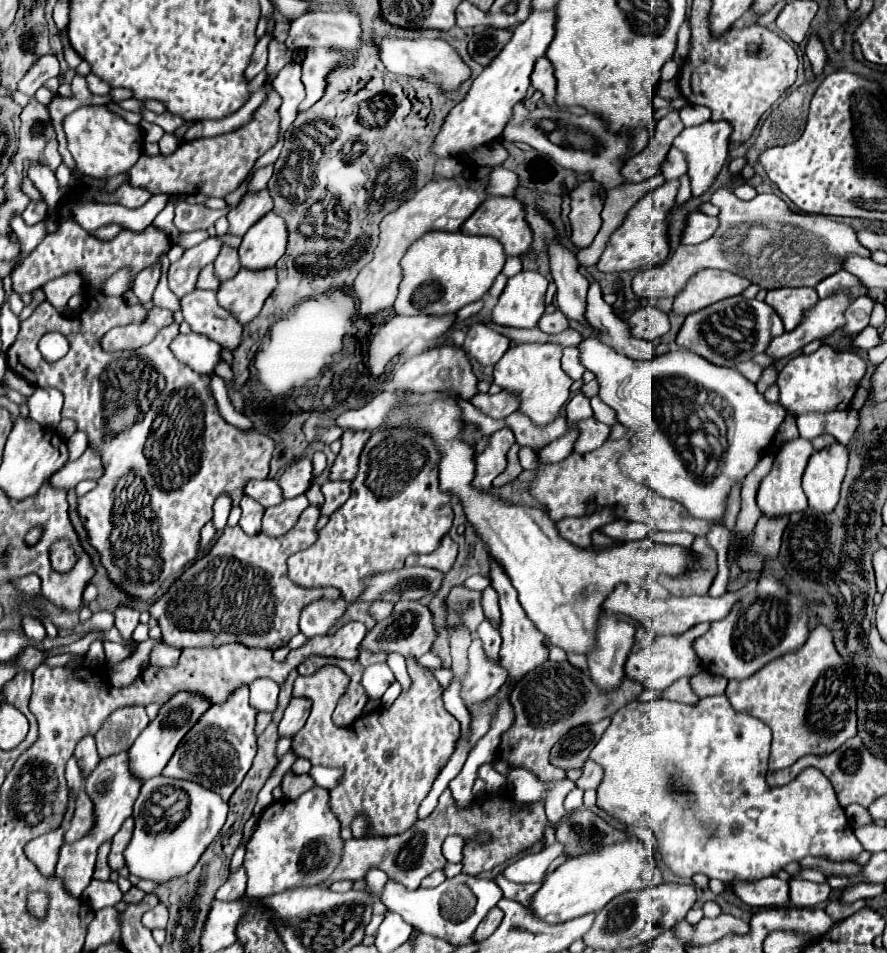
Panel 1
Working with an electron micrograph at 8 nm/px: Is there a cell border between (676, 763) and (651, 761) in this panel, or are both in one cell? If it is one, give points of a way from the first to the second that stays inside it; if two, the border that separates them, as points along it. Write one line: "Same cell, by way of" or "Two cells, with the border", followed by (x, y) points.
Same cell, by way of (665, 755)

